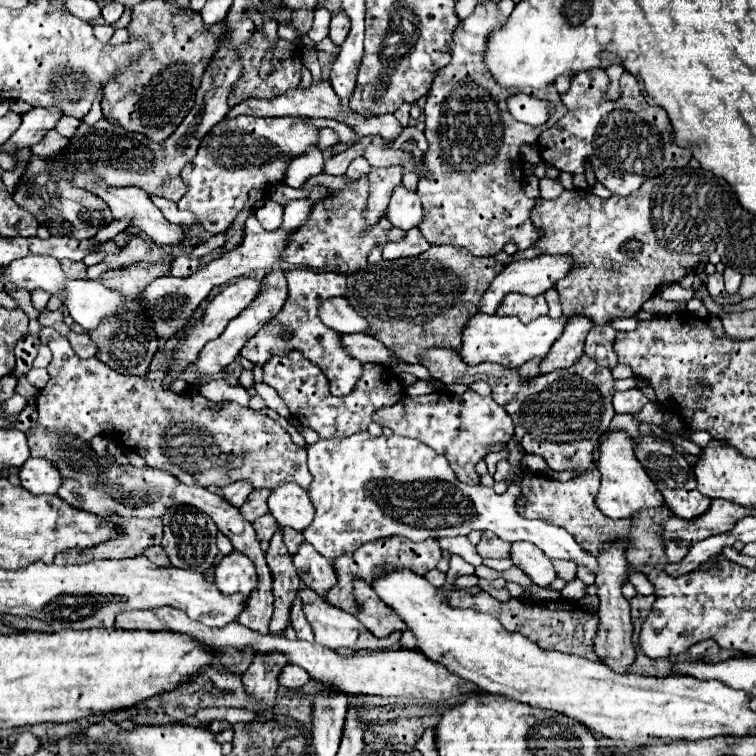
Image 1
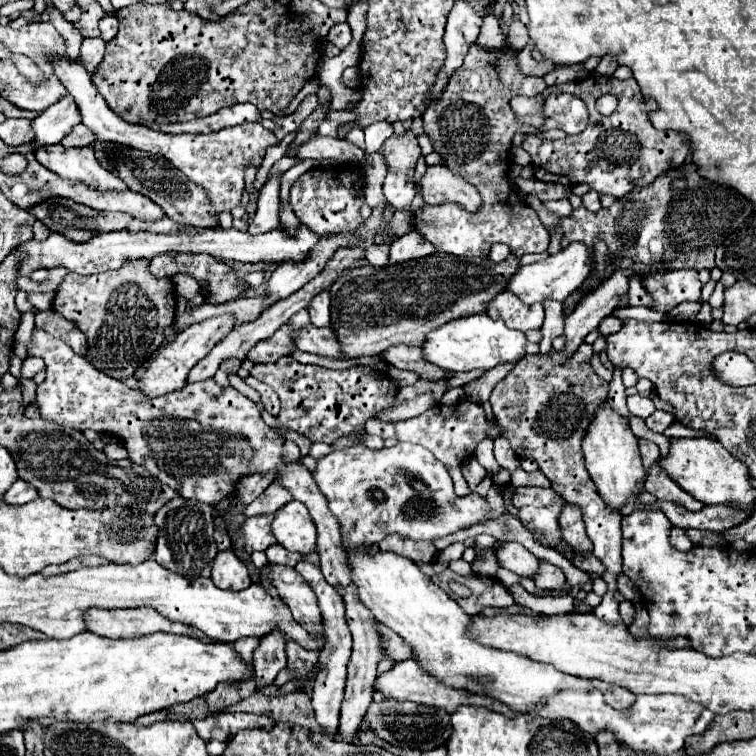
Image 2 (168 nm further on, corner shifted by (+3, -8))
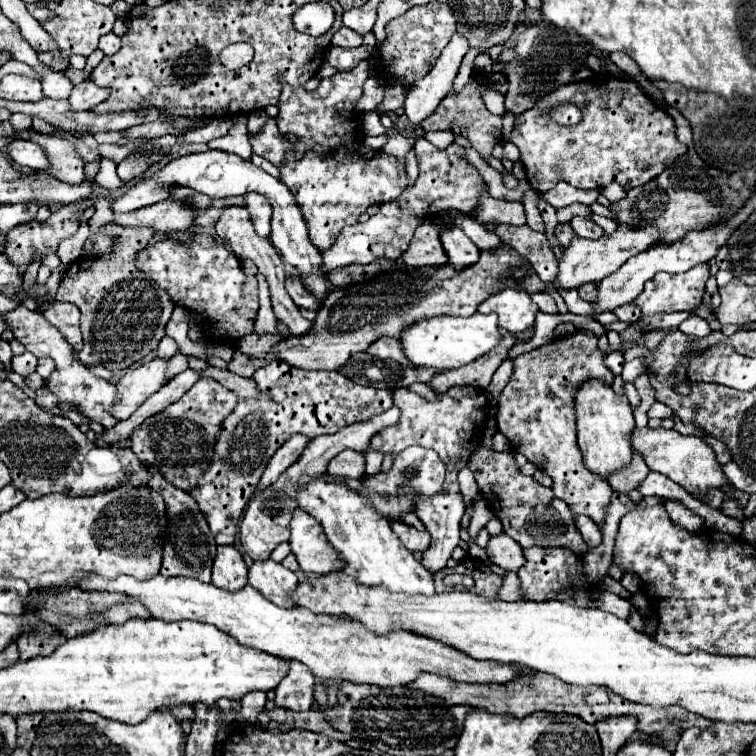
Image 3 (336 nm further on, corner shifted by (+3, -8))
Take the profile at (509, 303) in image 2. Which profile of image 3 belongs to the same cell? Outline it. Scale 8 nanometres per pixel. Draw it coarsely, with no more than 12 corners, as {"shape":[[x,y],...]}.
{"shape":[[503,290],[479,304],[499,326],[519,334],[539,306],[523,290]]}

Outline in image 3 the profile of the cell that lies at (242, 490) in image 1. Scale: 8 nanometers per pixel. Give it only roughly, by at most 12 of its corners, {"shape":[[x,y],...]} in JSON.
{"shape":[[295,434],[267,464],[257,492],[277,482],[305,448],[309,438]]}

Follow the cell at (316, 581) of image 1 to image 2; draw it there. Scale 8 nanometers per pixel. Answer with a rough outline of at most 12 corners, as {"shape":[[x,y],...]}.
{"shape":[[307,560],[295,570],[311,584],[325,624],[313,682],[313,710],[337,734],[351,632],[337,590]]}

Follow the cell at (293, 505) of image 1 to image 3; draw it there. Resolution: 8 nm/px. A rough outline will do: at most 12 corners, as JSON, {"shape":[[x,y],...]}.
{"shape":[[305,510],[293,512],[291,552],[303,572],[341,568],[323,526]]}

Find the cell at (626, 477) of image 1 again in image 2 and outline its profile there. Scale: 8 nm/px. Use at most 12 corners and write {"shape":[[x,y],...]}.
{"shape":[[609,402],[583,438],[587,472],[615,510],[645,470],[629,420]]}

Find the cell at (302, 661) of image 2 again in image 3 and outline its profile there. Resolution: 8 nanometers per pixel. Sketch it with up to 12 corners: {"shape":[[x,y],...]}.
{"shape":[[287,660],[275,706],[309,710],[315,676],[303,662]]}

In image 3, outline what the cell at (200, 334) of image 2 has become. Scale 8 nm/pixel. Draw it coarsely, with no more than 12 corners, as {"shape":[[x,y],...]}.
{"shape":[[155,358],[121,376],[117,420],[127,420],[167,384],[171,358]]}

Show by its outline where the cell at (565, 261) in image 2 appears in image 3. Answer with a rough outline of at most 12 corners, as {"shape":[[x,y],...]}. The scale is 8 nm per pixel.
{"shape":[[657,230],[575,236],[561,252],[553,290],[597,284],[653,246]]}

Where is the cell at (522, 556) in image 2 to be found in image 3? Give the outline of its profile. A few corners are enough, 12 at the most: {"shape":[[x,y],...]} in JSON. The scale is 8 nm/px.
{"shape":[[507,534],[487,544],[489,558],[507,572],[525,566],[523,548]]}

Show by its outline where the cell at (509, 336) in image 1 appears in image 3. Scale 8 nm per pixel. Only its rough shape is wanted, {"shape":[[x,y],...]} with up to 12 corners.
{"shape":[[497,314],[421,320],[401,336],[415,366],[459,368],[501,342]]}

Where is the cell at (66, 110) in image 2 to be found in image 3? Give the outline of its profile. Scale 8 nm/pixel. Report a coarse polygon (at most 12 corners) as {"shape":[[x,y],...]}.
{"shape":[[91,80],[77,84],[69,96],[73,112],[93,110],[107,90]]}

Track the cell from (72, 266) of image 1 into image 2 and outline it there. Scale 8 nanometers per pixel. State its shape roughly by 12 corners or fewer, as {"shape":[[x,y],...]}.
{"shape":[[147,258],[69,274],[53,308],[85,358],[133,376],[175,322],[175,288]]}

